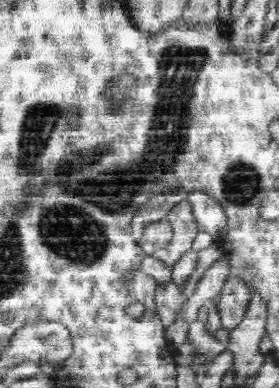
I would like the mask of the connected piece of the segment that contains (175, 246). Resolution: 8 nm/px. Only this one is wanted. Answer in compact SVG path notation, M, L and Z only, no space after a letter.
M183 198L183 202L173 205L166 217L175 229L175 236L165 249L156 251L152 255L166 266L172 268L189 250L201 251L215 243L216 240L213 240L209 234L197 231L192 206L188 198Z

